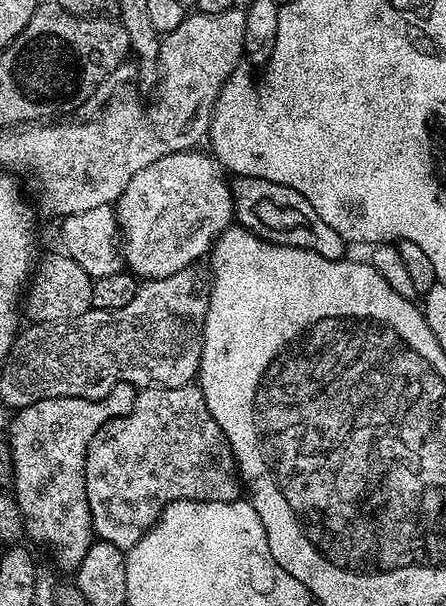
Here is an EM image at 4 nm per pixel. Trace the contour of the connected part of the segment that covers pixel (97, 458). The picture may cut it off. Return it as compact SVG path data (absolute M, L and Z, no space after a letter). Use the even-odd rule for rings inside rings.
M199 385L186 386L149 386L137 393L132 410L123 414L120 418L109 418L94 432L94 440L90 440L90 448L86 452L86 464L84 465L84 479L86 480L86 500L90 504L92 513L92 529L95 537L101 542L114 544L118 549L128 551L160 518L160 513L172 502L234 502L241 497L242 482L236 469L236 458L232 454L230 444L218 428L218 420L210 416L210 408L206 408L206 400L202 396Z

